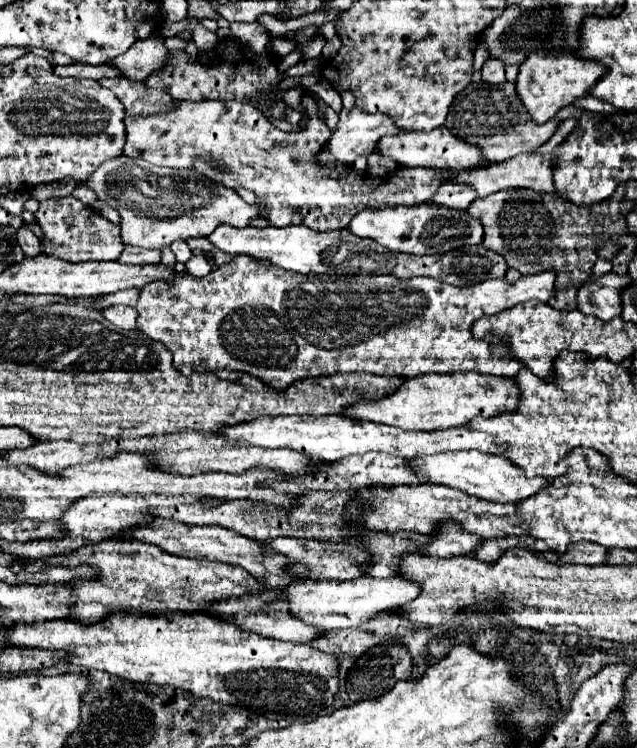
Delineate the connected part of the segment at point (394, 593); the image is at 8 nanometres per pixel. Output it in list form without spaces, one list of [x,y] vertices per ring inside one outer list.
[[[362,576],[358,580],[300,580],[292,584],[292,588],[286,588],[284,594],[290,598],[292,616],[298,620],[322,628],[322,630],[334,630],[334,628],[356,628],[370,618],[376,618],[378,614],[394,614],[400,608],[404,608],[408,602],[416,600],[416,596],[422,592],[422,588],[402,576],[394,578],[370,578]]]

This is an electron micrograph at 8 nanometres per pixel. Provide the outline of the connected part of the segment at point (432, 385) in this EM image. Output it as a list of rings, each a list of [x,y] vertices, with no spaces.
[[[454,372],[454,374],[422,374],[408,378],[392,396],[374,402],[358,402],[350,406],[344,416],[356,416],[380,424],[390,424],[404,430],[444,430],[466,426],[472,418],[492,418],[504,412],[516,412],[520,390],[516,380],[500,378],[480,372]]]

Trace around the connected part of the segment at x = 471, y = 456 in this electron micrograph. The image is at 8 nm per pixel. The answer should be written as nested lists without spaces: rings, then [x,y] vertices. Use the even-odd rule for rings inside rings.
[[[472,450],[442,452],[440,456],[424,456],[424,458],[416,458],[414,464],[416,464],[416,472],[420,472],[420,476],[428,476],[430,482],[452,486],[462,492],[468,492],[470,496],[490,500],[490,502],[516,504],[524,498],[538,494],[540,488],[546,488],[552,482],[550,478],[542,478],[542,476],[528,478],[524,470],[518,468],[506,456],[492,456],[492,454],[482,454],[482,452],[472,452]]]

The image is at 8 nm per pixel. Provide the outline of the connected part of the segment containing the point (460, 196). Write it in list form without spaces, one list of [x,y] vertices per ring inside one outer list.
[[[448,182],[444,184],[444,204],[448,204],[448,208],[468,208],[478,196],[476,190],[470,184],[458,184],[458,182]]]

